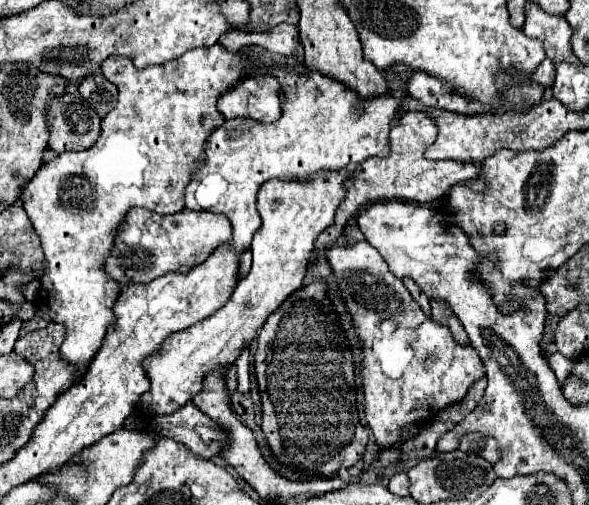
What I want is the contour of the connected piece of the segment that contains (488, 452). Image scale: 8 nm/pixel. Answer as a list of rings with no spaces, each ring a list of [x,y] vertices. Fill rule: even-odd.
[[[487,438],[487,440],[485,440],[485,448],[483,448],[481,456],[483,456],[487,462],[491,462],[491,464],[495,464],[495,462],[501,458],[501,450],[499,450],[495,438]]]

